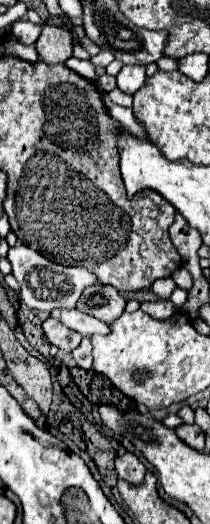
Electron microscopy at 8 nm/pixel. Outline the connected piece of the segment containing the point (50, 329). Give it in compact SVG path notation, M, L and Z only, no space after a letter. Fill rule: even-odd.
M47 318L47 320L43 322L43 332L45 332L47 340L49 340L53 346L57 346L57 348L61 348L61 350L65 350L65 352L71 352L71 350L77 348L79 342L81 342L81 336L77 336L77 332L65 328L65 326L63 326L59 320L55 320L55 318Z

